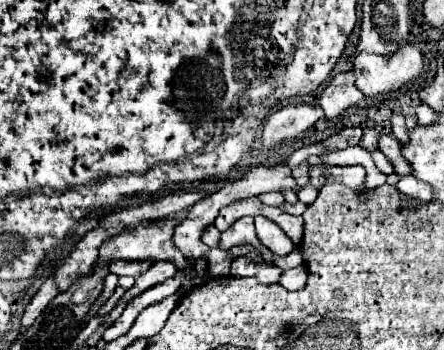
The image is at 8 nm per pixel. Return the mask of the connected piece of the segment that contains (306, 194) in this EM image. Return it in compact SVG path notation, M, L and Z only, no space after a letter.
M308 183L306 187L298 187L298 189L296 189L296 195L298 195L298 199L300 199L302 203L310 205L310 203L314 203L318 191L320 191L320 189L316 189L316 187L312 187L312 185Z

